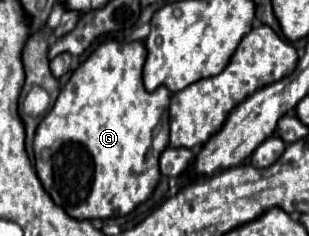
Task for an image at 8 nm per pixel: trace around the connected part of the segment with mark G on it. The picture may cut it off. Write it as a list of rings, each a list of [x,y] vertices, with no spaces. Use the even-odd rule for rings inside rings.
[[[108,40],[100,44],[90,58],[74,70],[52,110],[38,124],[34,136],[36,174],[54,204],[76,220],[126,216],[138,204],[146,202],[160,182],[158,156],[168,148],[170,92],[166,88],[146,92],[142,84],[144,60],[146,48],[142,42]]]

